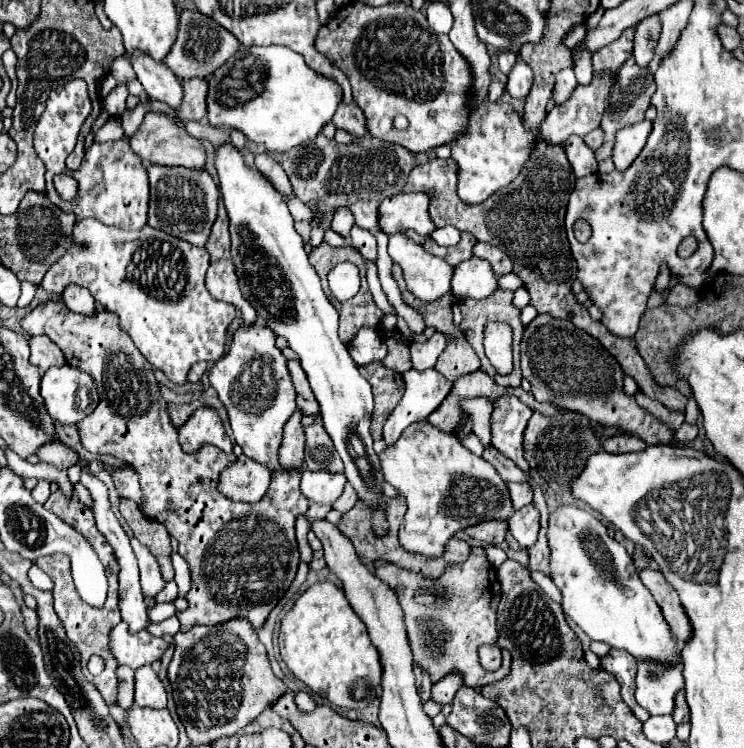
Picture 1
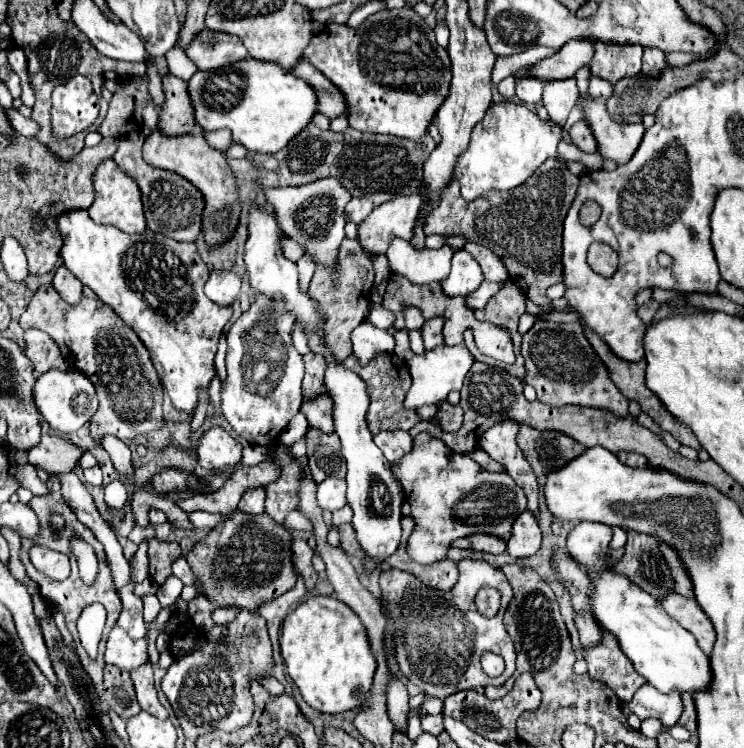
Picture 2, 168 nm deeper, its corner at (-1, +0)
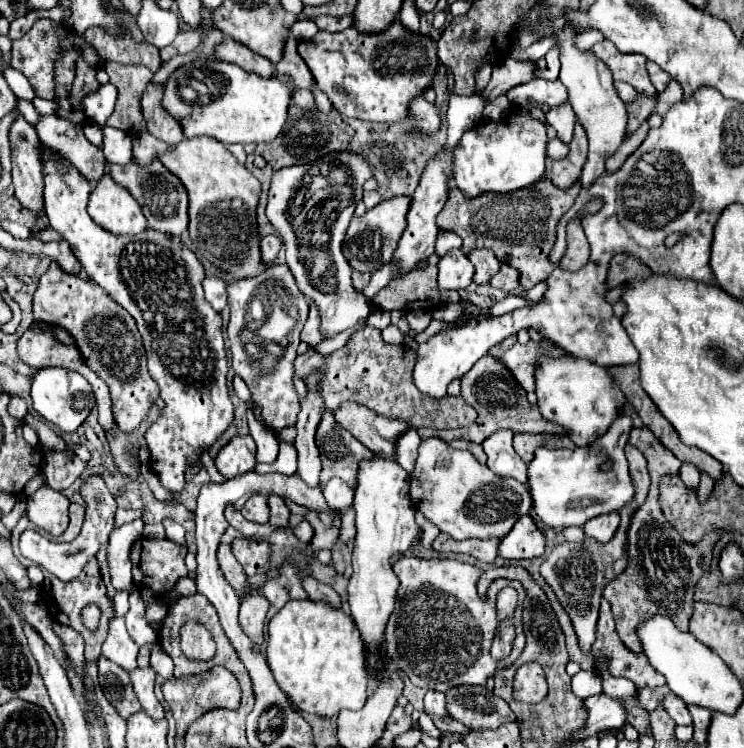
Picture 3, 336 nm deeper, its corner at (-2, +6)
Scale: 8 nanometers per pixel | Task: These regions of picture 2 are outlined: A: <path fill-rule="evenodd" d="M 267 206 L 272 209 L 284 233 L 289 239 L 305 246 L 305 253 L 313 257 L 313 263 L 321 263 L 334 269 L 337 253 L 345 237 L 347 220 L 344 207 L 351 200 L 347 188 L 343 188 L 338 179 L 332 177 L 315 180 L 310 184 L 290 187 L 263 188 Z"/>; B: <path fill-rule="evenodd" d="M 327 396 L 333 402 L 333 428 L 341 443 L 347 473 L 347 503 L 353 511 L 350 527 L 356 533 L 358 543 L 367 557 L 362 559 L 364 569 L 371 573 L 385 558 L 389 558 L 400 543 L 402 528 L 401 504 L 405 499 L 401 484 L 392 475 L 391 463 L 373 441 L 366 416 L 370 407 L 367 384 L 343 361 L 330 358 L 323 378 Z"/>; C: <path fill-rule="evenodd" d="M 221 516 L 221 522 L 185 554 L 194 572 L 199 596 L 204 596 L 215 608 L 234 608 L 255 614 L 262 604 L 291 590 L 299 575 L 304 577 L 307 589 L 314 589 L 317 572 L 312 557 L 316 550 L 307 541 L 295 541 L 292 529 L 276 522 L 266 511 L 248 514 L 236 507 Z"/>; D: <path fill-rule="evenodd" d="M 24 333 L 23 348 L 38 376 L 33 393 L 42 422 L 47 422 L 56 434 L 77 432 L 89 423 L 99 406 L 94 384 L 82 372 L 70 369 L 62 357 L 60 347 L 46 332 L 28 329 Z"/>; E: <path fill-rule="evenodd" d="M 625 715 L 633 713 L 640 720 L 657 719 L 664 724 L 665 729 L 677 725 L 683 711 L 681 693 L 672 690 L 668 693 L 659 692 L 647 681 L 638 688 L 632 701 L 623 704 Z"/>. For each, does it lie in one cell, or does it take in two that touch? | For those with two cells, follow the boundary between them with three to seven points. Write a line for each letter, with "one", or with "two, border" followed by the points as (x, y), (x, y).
A: one
B: one
C: two, border (294, 540), (291, 546), (292, 560), (299, 574)
D: two, border (70, 369), (64, 370), (54, 367), (38, 376)
E: one

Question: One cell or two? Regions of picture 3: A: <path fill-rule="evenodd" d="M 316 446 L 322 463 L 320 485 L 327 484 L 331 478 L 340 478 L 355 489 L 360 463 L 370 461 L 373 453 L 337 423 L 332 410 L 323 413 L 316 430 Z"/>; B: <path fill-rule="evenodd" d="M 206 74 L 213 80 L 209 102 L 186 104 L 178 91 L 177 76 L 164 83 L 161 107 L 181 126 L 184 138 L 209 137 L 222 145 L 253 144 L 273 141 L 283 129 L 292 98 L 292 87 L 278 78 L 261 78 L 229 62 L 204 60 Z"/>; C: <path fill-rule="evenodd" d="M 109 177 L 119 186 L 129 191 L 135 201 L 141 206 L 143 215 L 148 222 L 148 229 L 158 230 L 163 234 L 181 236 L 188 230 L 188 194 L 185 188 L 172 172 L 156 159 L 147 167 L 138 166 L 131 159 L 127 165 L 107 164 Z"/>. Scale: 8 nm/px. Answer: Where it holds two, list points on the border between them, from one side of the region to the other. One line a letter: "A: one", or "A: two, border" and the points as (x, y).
A: one
B: one
C: one

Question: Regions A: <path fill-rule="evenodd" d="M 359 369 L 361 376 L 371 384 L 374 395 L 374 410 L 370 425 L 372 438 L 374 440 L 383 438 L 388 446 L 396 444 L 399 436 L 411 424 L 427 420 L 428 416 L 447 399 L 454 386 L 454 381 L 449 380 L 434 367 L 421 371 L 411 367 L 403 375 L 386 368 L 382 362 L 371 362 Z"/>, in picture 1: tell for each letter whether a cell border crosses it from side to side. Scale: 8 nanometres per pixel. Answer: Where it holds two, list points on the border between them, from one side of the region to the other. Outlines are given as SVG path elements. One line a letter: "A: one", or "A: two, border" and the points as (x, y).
A: two, border (402, 375), (403, 393), (383, 424), (383, 437)

